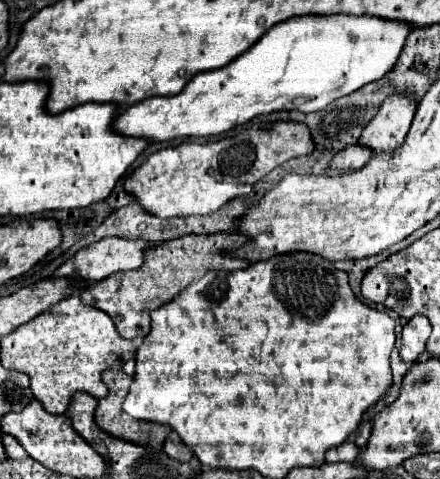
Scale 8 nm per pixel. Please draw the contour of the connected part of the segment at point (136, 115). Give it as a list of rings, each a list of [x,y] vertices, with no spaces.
[[[294,16],[294,20],[284,20],[284,24],[270,28],[270,32],[266,32],[262,40],[250,48],[250,52],[232,60],[226,68],[194,76],[194,80],[190,80],[178,96],[152,97],[126,108],[118,114],[114,128],[124,136],[166,142],[182,136],[216,136],[252,120],[254,116],[278,110],[290,112],[296,108],[300,112],[316,112],[326,108],[330,102],[390,74],[410,32],[412,28],[406,28],[406,24],[390,24],[390,20],[374,20],[374,16]]]

